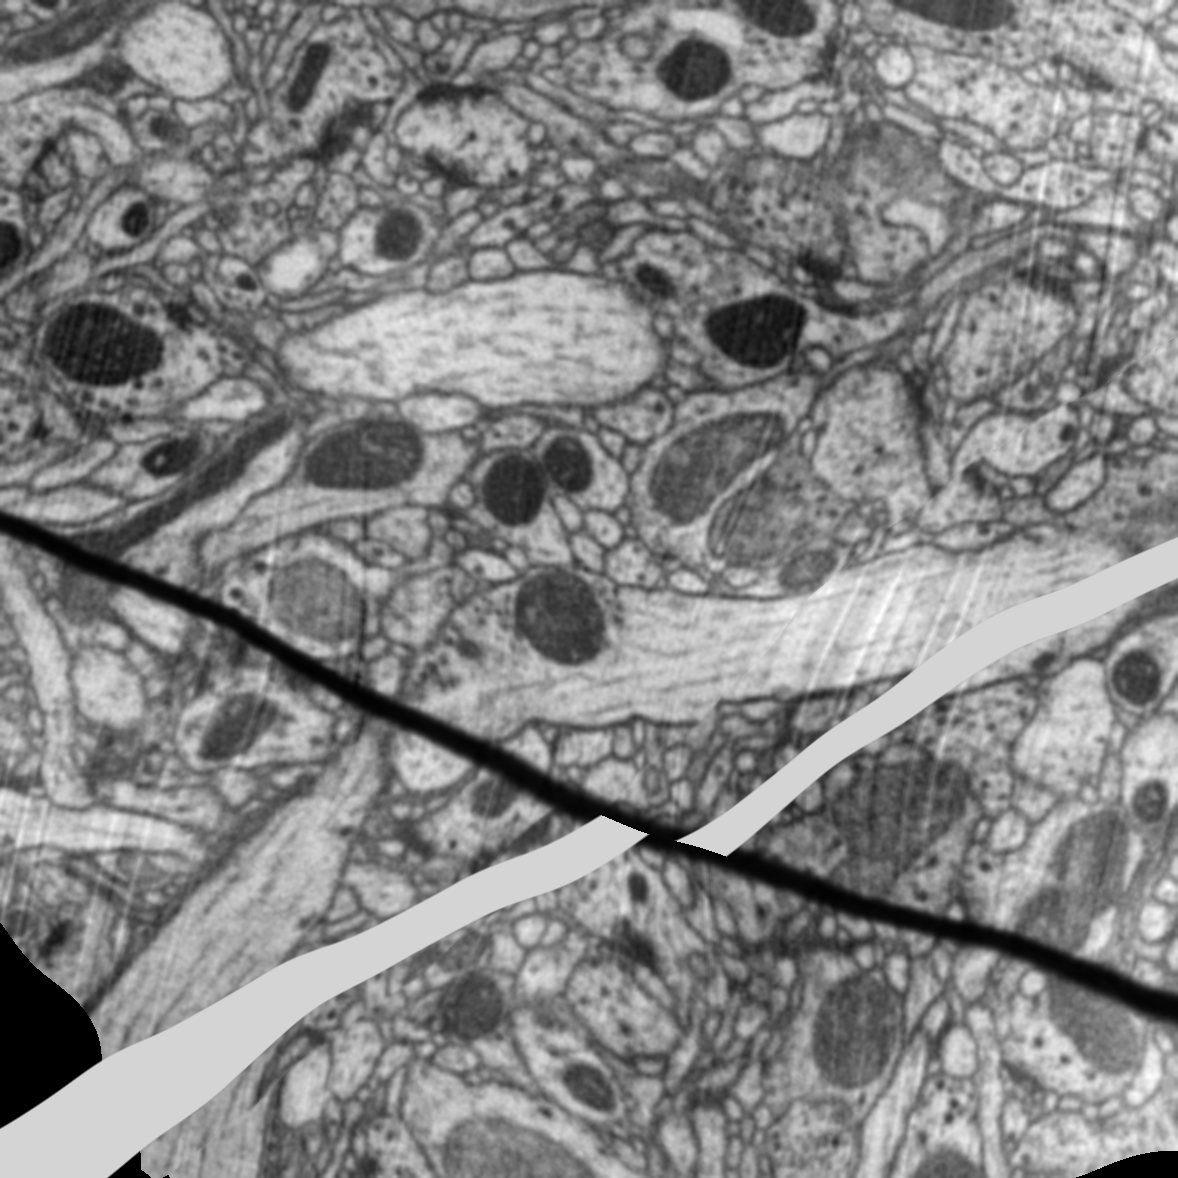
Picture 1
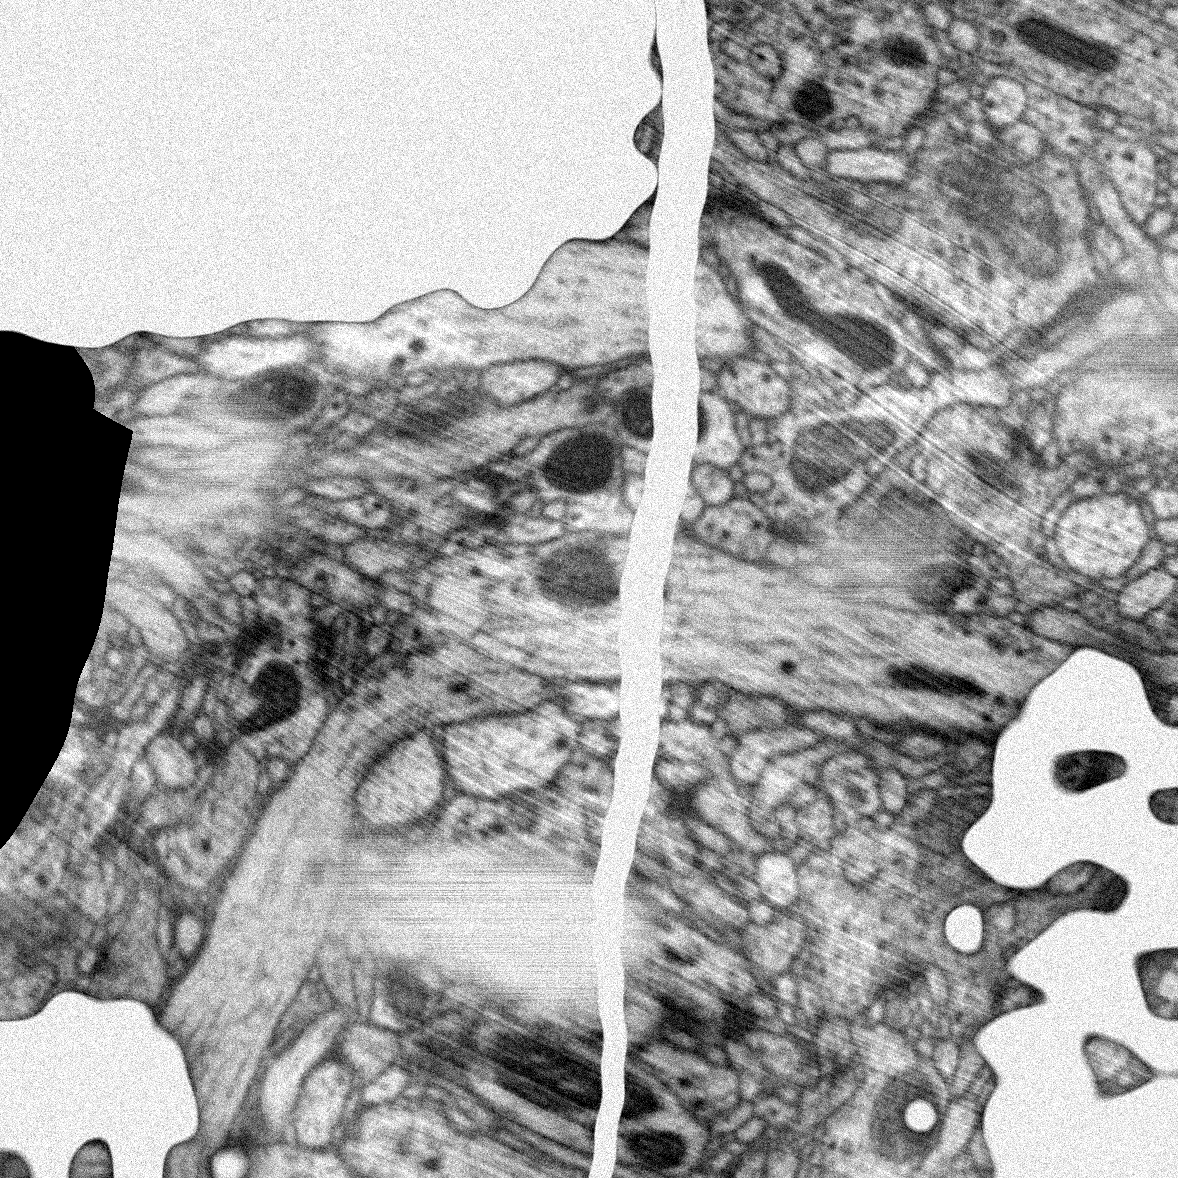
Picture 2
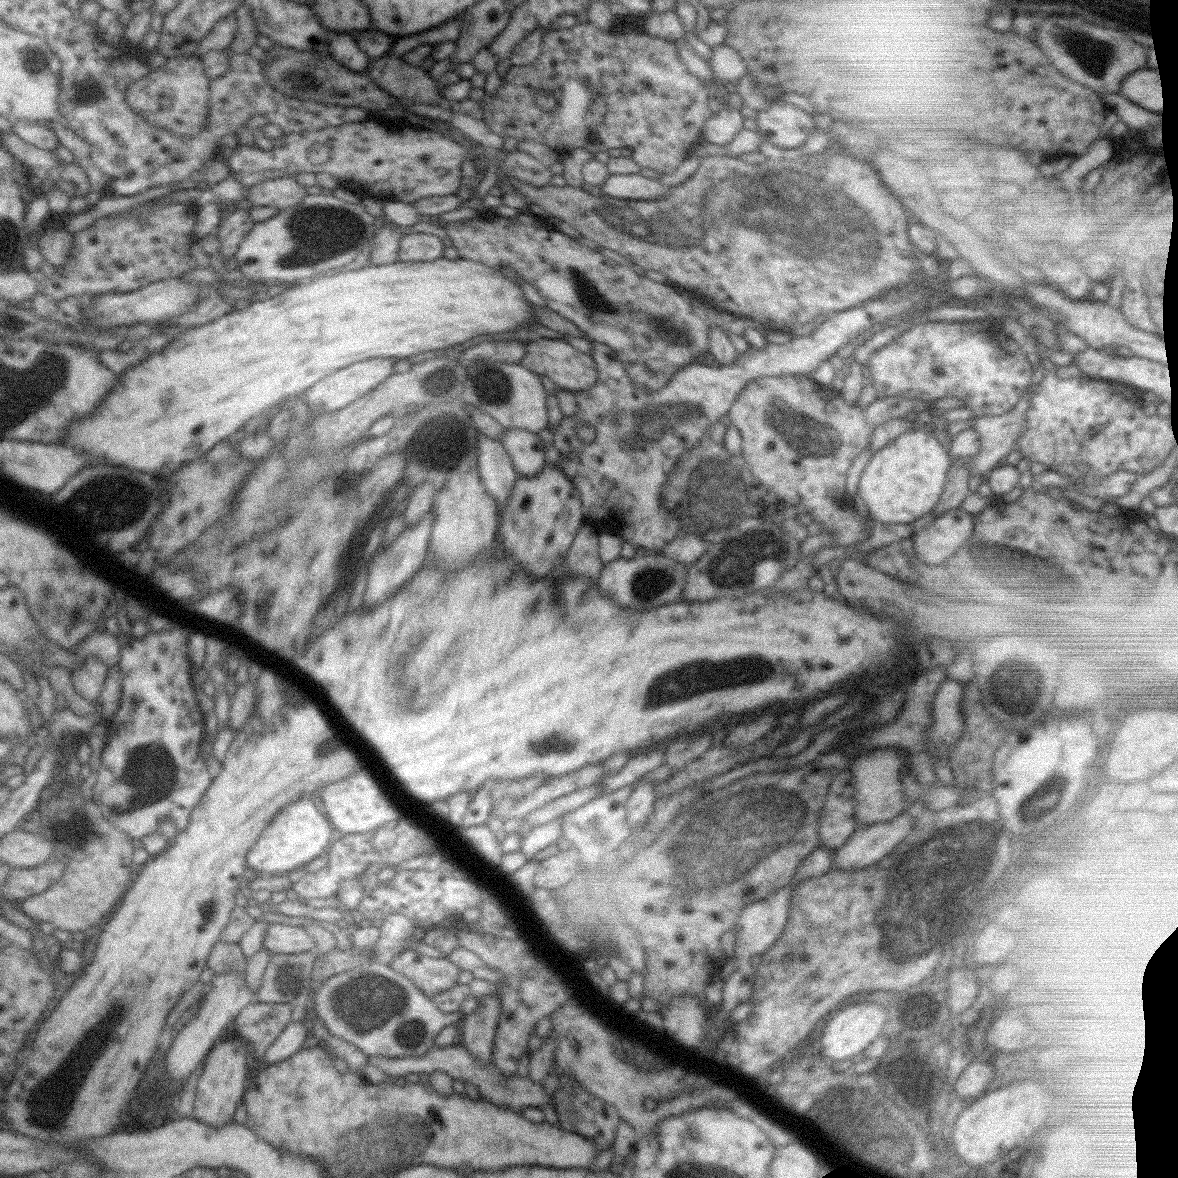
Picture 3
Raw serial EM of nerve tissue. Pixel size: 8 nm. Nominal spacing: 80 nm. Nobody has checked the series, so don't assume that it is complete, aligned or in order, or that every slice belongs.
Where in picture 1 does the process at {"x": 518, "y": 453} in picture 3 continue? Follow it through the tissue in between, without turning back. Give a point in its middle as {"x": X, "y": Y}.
{"x": 606, "y": 527}

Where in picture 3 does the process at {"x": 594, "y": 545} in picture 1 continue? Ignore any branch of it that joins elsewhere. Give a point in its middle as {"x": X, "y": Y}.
{"x": 497, "y": 467}

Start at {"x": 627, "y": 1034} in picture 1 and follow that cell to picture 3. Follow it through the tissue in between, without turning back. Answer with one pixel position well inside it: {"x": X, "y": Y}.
{"x": 434, "y": 975}

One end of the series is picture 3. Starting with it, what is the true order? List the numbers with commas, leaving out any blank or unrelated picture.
3, 2, 1

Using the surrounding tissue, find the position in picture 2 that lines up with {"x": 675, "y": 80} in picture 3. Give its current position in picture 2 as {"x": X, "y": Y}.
{"x": 908, "y": 44}

